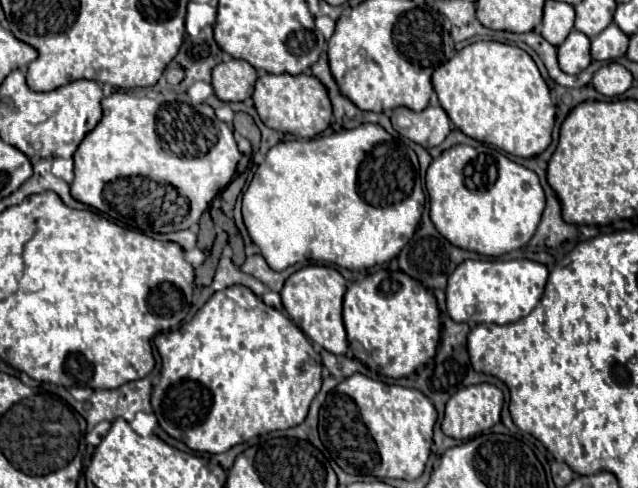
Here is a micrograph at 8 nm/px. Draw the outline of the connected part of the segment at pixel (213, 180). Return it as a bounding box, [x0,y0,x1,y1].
[70,91,242,233]

